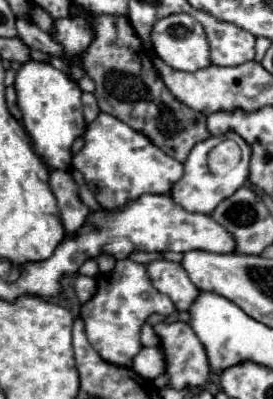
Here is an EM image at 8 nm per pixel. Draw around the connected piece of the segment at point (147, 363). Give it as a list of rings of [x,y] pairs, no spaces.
[[[141,348],[133,360],[133,370],[147,380],[155,380],[157,376],[161,376],[165,372],[165,358],[161,354],[161,348]]]

